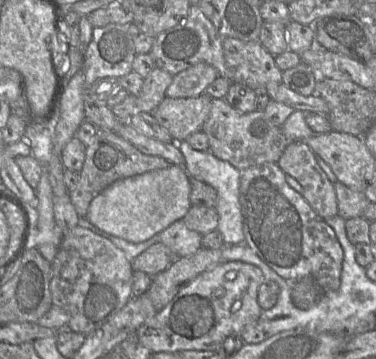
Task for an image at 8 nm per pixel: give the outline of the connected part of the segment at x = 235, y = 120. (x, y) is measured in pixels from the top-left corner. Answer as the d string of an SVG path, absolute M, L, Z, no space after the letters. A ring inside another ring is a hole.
M213 98L211 108L202 131L209 142L209 151L218 159L226 161L239 170L265 163L277 163L287 145L291 142L282 131L281 126L272 123L263 111L242 113L231 107L226 100Z

